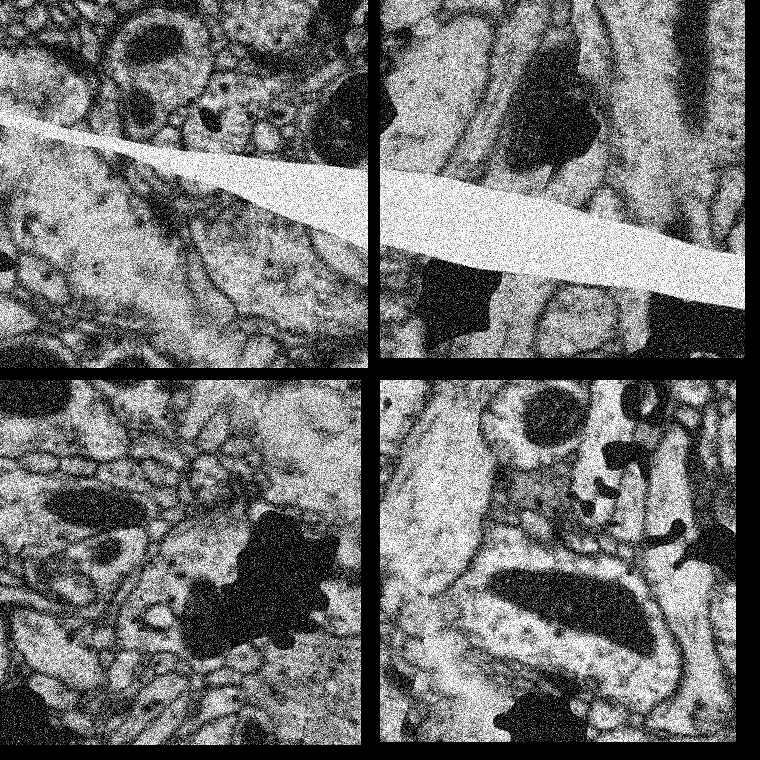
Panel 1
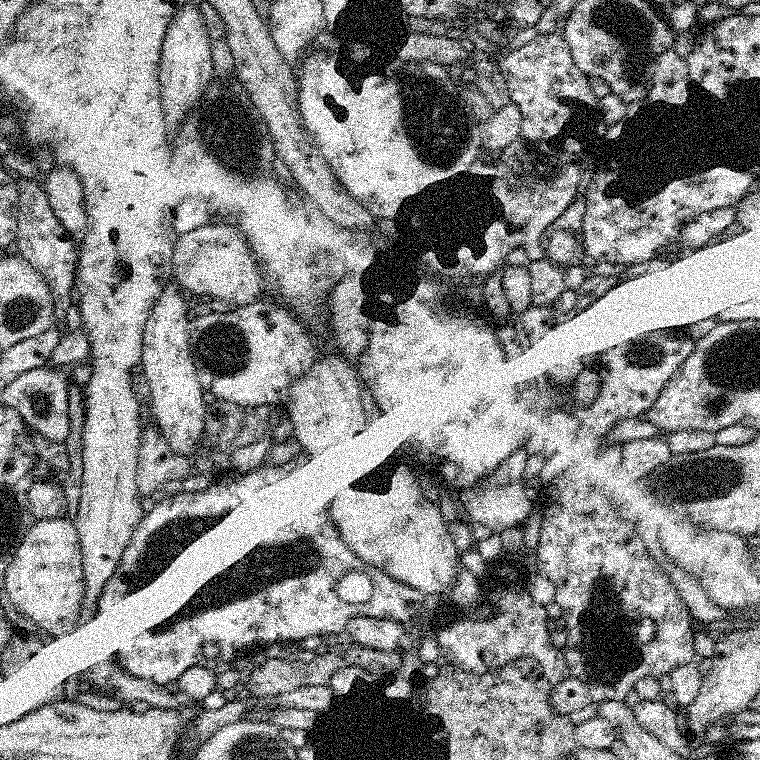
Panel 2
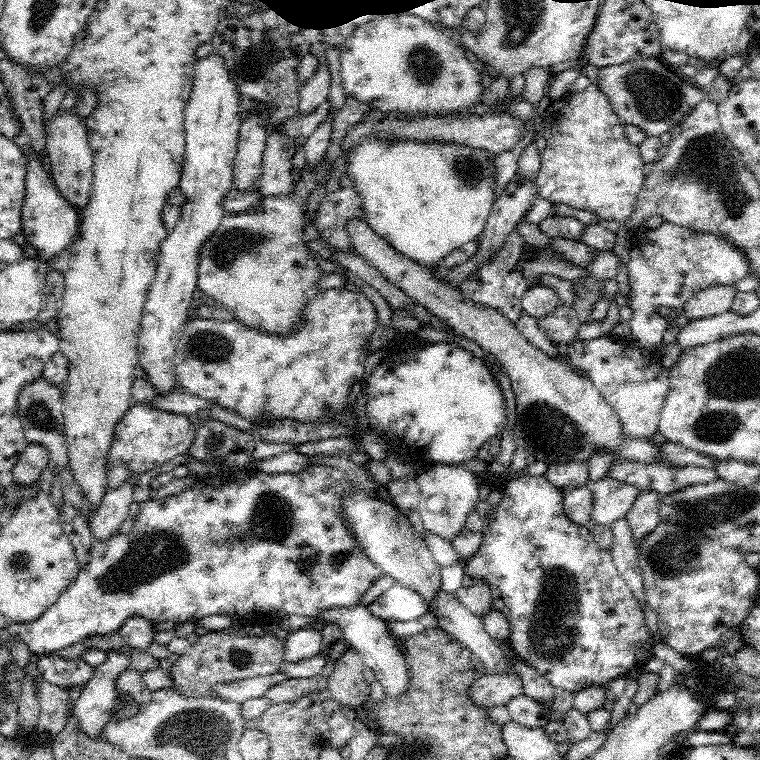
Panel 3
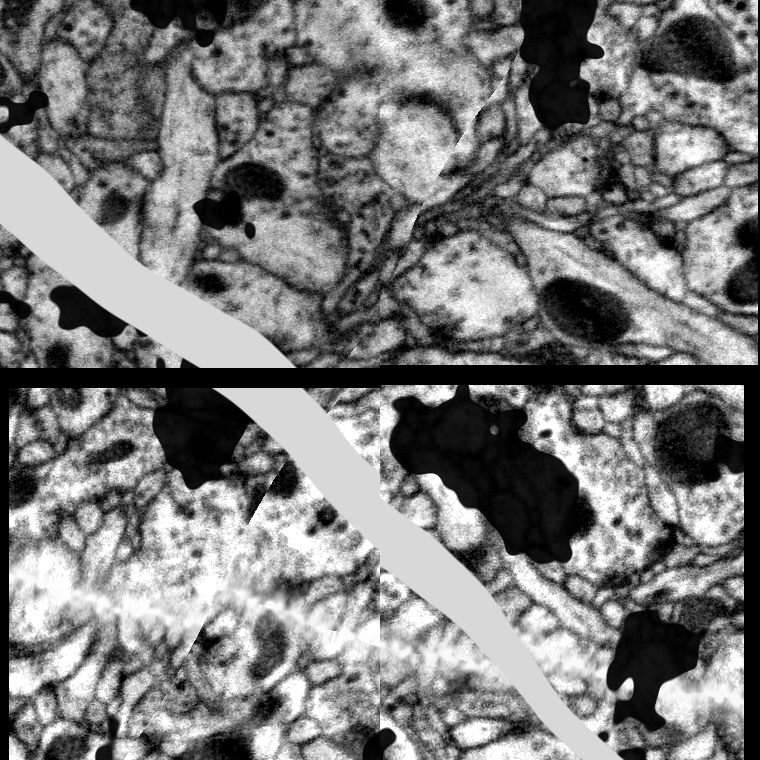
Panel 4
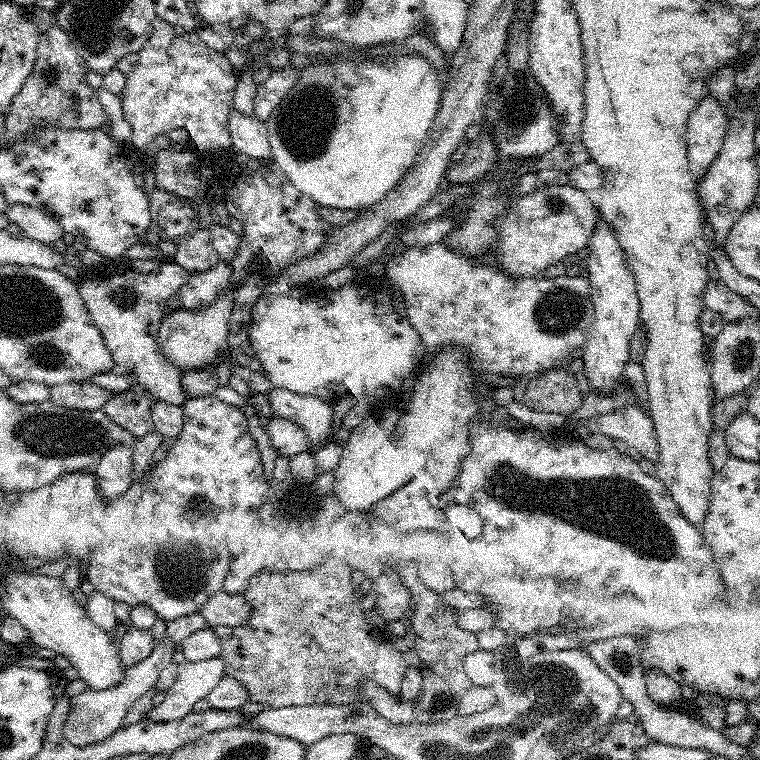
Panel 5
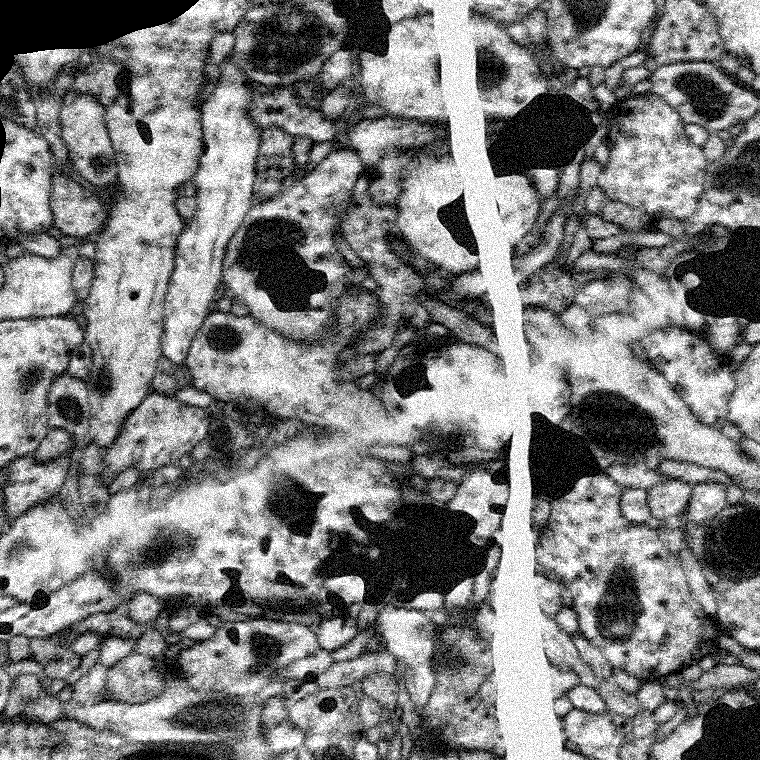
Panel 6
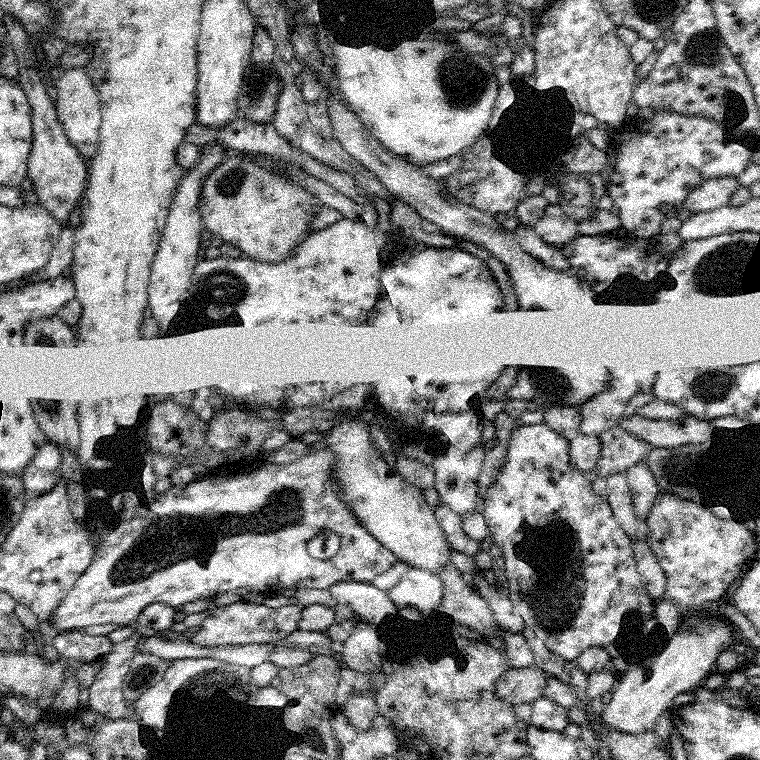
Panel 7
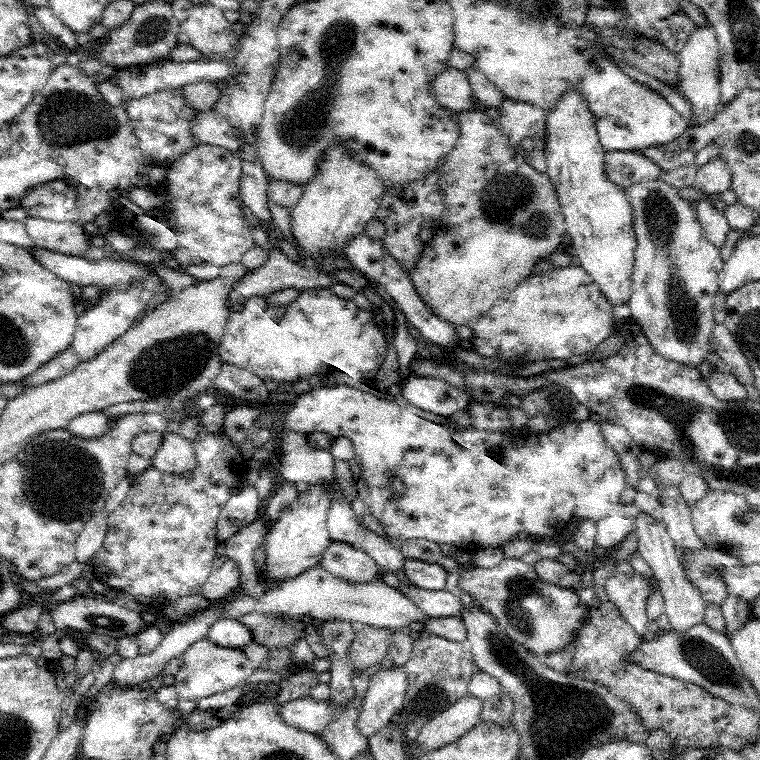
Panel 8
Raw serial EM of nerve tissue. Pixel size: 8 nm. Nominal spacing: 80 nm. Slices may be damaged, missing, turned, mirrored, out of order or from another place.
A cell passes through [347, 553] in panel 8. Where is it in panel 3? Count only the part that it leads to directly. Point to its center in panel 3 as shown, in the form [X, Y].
[386, 656]

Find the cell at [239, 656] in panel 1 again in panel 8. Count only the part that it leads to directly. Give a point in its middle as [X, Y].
[268, 632]

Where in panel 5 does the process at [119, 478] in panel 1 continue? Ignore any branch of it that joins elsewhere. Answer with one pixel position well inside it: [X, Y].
[130, 411]

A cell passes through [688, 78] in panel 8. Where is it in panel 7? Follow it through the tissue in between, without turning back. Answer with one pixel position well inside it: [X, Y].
[79, 109]

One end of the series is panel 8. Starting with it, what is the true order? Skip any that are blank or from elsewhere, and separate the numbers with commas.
8, 4, 6, 3, 7, 5, 2, 1

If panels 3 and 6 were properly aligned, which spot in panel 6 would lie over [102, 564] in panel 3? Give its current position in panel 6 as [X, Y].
[117, 547]

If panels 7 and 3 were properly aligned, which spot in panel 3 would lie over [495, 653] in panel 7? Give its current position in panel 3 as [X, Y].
[477, 657]

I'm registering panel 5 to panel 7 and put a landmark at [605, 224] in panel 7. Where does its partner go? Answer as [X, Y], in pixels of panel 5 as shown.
[147, 252]

